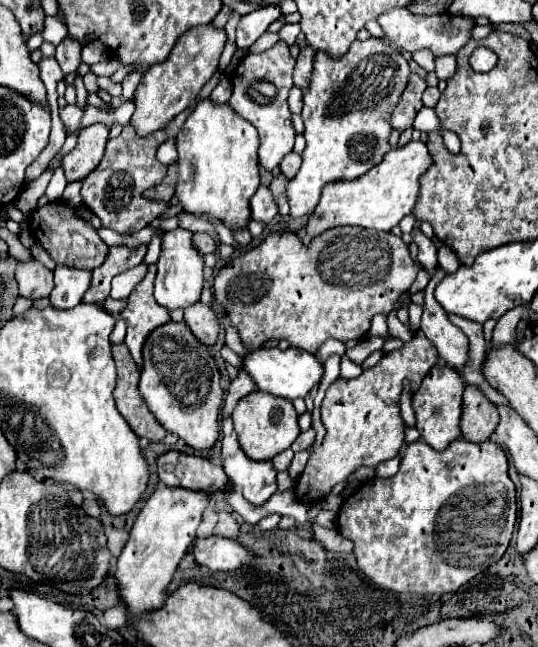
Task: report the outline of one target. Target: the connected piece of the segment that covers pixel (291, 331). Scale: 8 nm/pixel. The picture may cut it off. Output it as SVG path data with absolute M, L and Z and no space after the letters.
M334 227L334 229L324 231L316 239L312 239L310 245L304 245L294 231L282 231L282 233L274 233L274 235L266 237L258 247L246 251L242 257L238 257L238 259L230 261L226 267L222 267L220 273L218 273L218 277L214 279L214 297L216 297L216 303L220 303L226 309L226 313L230 315L230 321L238 329L244 347L254 349L254 347L260 347L268 339L284 339L284 341L288 341L294 347L300 347L300 349L304 349L308 353L314 353L328 337L334 337L338 341L342 341L342 343L348 341L348 339L360 339L360 337L364 337L368 333L368 329L370 329L372 317L378 315L378 313L388 315L394 309L394 305L400 299L400 295L410 289L410 285L414 283L418 271L420 271L420 265L416 265L412 261L408 245L400 237L396 237L392 233L386 233L386 231L364 229L364 227Z

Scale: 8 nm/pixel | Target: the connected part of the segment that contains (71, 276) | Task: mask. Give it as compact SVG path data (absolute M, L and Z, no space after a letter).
M58 265L54 271L56 287L50 295L50 303L56 309L72 309L82 301L82 295L90 287L90 271L86 269L70 269Z

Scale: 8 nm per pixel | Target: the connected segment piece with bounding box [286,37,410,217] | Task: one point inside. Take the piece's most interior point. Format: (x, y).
(346, 110)

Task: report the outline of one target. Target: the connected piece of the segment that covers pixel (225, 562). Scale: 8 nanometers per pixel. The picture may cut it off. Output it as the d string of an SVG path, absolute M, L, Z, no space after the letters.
M206 537L194 541L194 555L196 563L208 567L212 571L236 571L240 567L250 565L254 553L242 547L236 539L226 537Z

